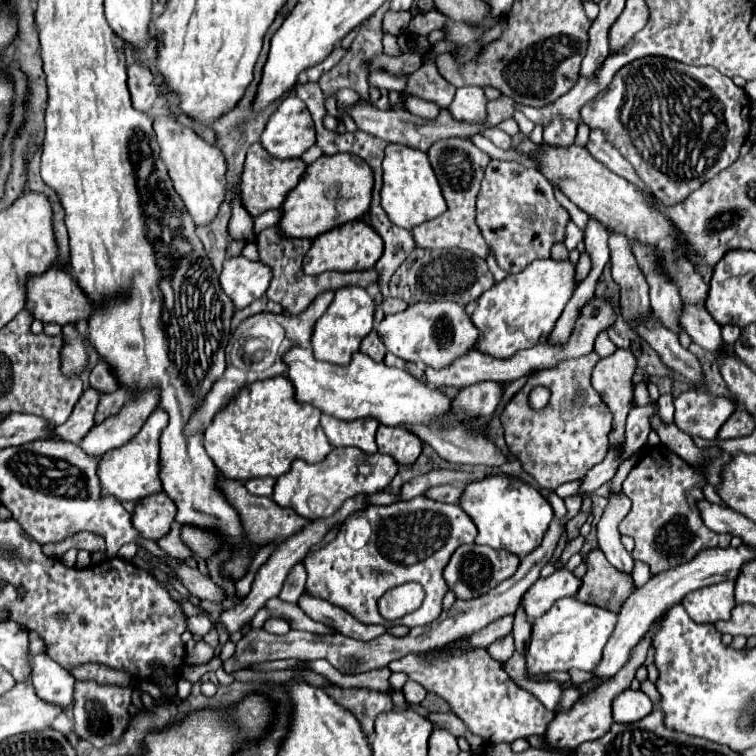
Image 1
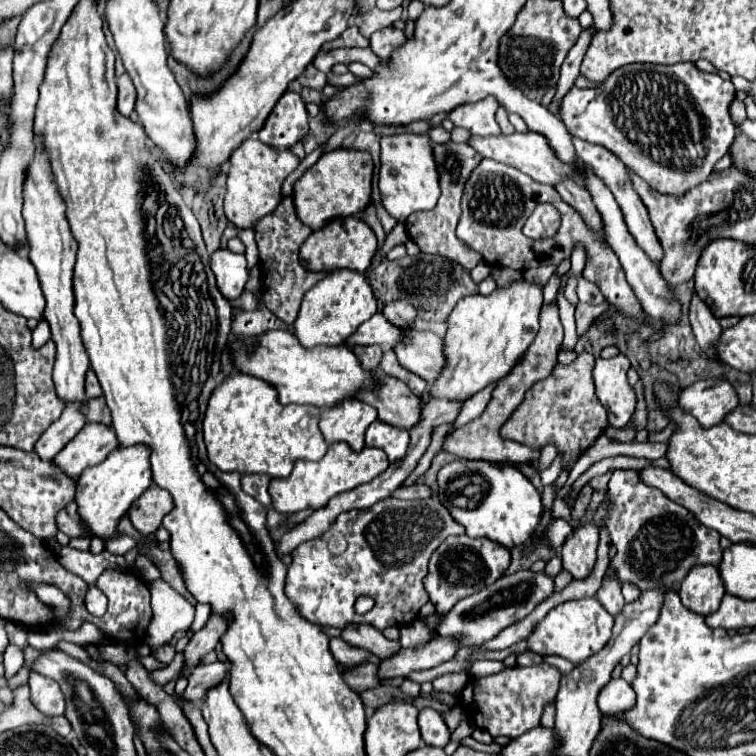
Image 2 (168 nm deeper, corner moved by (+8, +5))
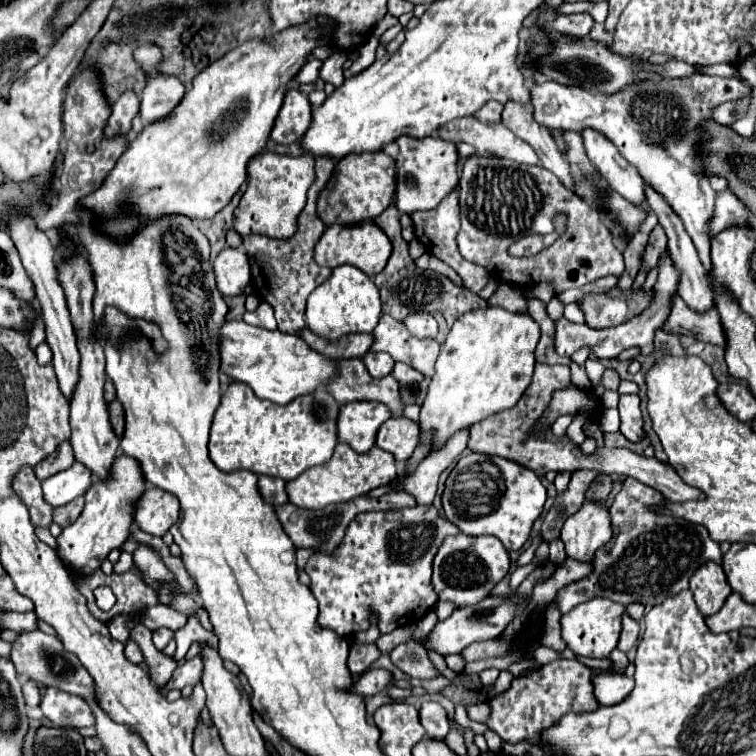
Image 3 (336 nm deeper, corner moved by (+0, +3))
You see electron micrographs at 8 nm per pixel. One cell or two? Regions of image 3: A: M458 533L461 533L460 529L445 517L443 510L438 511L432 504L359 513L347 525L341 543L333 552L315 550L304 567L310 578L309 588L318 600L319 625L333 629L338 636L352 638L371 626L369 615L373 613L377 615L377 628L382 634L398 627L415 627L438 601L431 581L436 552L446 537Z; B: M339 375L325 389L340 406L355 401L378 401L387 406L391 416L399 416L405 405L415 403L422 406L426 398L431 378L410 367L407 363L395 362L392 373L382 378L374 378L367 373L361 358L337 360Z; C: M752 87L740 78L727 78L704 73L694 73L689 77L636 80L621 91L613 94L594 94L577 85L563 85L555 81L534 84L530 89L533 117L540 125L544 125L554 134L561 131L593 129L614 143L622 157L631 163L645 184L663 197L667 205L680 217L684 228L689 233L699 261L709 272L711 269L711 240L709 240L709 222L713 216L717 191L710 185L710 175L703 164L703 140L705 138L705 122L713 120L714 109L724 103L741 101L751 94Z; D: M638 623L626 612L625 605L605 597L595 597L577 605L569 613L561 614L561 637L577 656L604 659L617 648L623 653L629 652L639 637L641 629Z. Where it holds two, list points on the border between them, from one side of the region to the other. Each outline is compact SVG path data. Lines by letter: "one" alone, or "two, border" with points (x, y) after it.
A: one
B: two, border (391, 373), (399, 384), (401, 401), (404, 405)
C: one
D: two, border (625, 611), (620, 616), (621, 629), (617, 640), (617, 647)

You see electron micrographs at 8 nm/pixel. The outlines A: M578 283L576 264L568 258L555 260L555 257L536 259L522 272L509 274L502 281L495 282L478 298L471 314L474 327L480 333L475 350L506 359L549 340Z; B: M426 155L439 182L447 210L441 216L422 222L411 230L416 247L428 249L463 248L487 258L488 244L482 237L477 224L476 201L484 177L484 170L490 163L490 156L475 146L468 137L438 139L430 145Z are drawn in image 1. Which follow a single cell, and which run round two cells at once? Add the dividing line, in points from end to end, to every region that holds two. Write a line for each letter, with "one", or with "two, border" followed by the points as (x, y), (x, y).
A: one
B: one

